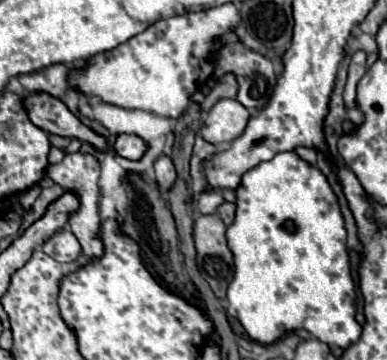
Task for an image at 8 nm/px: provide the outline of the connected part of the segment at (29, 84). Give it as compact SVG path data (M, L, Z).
M58 63L46 67L44 71L34 71L32 75L20 75L20 83L28 93L48 93L52 97L62 97L66 91L66 79L70 73L70 65Z

